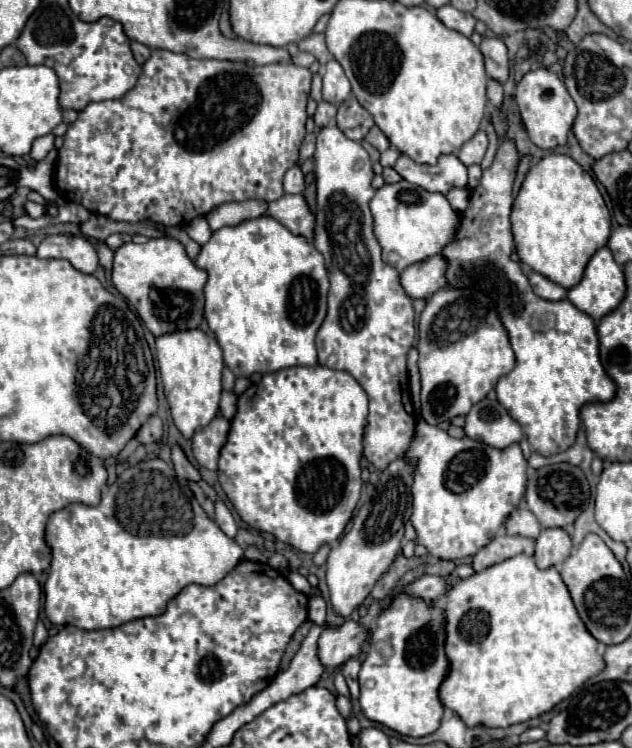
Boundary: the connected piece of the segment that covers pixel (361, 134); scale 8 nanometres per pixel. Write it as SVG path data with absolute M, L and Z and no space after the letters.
M351 96L351 98L347 98L347 100L339 106L339 110L337 110L337 126L339 126L339 130L341 130L347 138L361 142L361 140L367 136L369 128L373 126L373 118L371 118L371 114L357 102L357 98Z

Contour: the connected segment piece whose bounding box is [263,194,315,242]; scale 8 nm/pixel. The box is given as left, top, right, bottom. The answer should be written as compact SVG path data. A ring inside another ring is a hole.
M283 194L279 200L269 202L263 216L275 218L293 234L305 236L305 240L313 242L315 232L315 214L311 212L303 194Z

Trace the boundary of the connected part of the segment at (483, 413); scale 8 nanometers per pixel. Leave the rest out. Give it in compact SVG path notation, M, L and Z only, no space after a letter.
M483 398L465 416L463 432L467 438L485 442L495 448L507 448L523 438L521 426L507 414L507 410L497 402Z

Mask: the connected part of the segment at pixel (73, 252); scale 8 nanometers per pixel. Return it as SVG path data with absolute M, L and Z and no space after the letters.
M73 234L45 236L37 246L37 258L63 258L85 274L93 274L99 266L93 242L85 236Z

